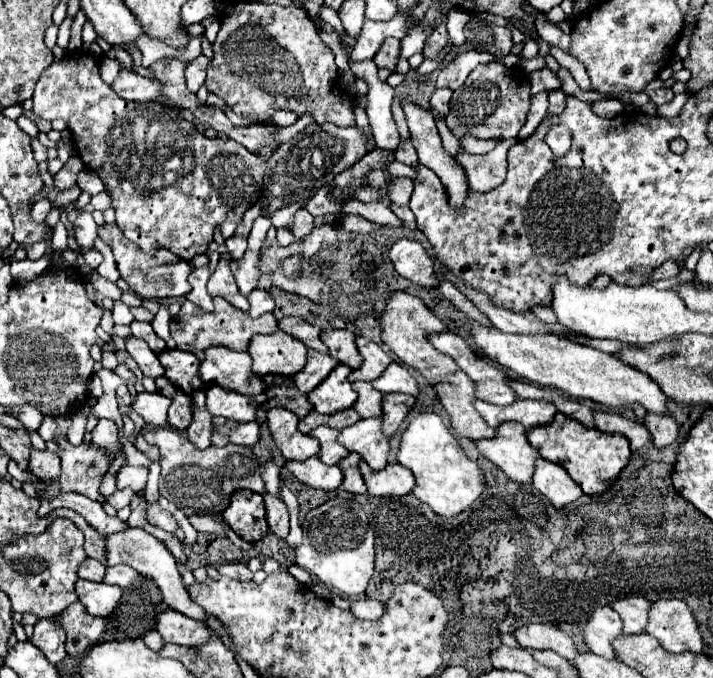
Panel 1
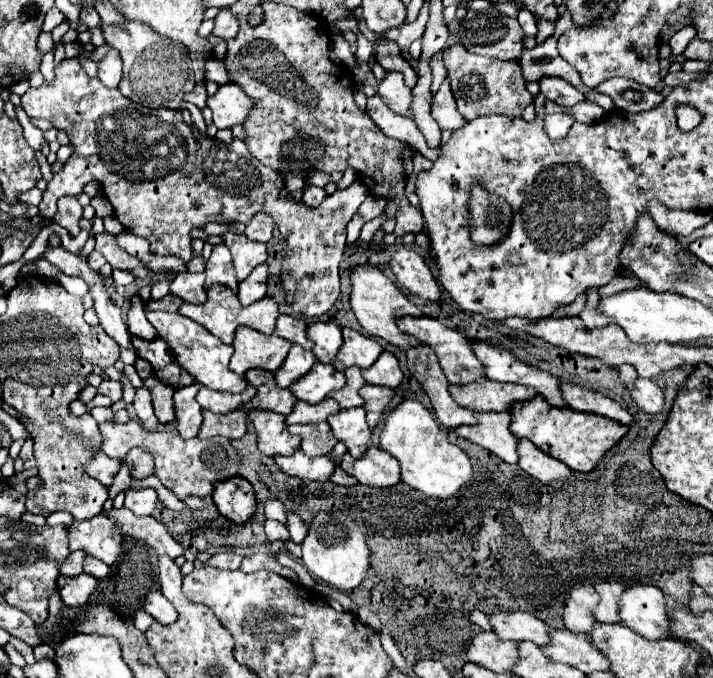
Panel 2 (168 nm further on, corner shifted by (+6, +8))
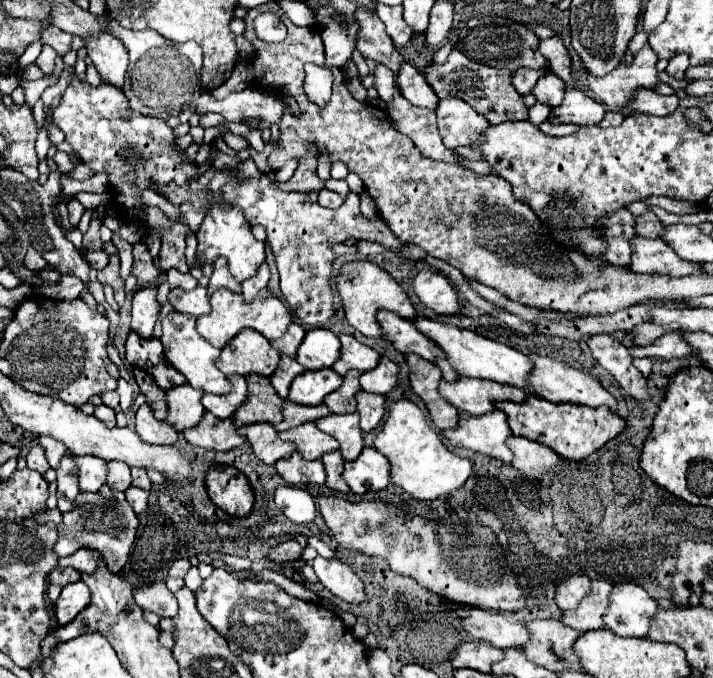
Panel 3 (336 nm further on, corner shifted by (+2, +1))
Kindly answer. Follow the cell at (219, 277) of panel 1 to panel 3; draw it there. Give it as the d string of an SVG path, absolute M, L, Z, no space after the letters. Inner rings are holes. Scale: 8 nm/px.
M220 257L220 259L216 259L216 263L214 263L214 273L212 273L212 277L210 277L210 285L208 285L212 291L214 289L220 289L220 287L226 287L226 289L230 289L230 291L234 291L234 293L240 293L242 289L240 289L240 283L230 275L230 271L228 271L228 263L226 263L226 259L224 257Z

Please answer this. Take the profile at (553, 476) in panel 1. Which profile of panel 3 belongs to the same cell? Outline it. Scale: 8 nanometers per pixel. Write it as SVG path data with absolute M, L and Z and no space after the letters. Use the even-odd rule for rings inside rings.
M512 435L508 437L508 447L514 453L512 465L530 479L540 479L540 475L560 465L560 457L550 447L544 447L542 443Z

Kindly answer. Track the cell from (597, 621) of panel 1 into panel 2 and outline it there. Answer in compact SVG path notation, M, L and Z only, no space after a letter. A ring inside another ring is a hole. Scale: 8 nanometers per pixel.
M578 584L570 590L566 606L562 610L564 626L572 632L590 634L592 624L596 624L592 616L592 608L598 604L598 594L588 584Z

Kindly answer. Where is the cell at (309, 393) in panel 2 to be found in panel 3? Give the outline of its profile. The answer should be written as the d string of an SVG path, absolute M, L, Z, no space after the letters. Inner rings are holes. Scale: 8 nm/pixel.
M318 369L318 371L304 371L292 381L288 401L298 405L318 405L324 397L336 387L342 385L342 377L336 375L334 369Z

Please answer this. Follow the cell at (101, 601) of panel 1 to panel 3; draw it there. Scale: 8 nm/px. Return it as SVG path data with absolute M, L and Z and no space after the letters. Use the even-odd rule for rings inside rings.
M78 581L72 585L66 585L54 605L54 613L60 625L70 623L80 611L84 611L90 605L90 589L86 583Z

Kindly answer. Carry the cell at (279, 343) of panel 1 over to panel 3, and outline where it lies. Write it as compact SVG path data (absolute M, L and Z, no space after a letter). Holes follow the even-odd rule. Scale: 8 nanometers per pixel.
M254 329L240 331L220 353L218 369L224 375L264 375L270 377L280 363L280 353Z

